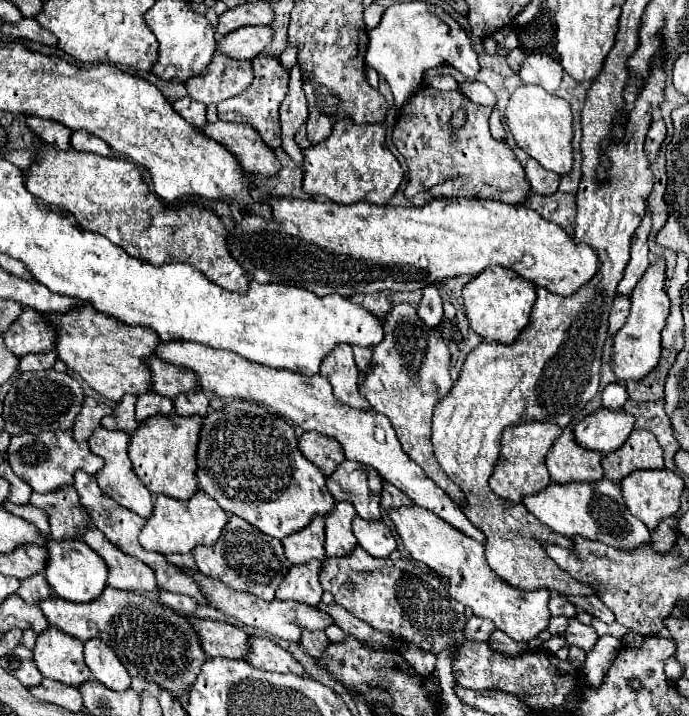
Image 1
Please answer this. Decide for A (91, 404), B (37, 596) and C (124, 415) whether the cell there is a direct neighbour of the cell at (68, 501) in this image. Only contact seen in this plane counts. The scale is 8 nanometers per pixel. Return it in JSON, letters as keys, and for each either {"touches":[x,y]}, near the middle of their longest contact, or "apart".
{"A":"apart","B":"apart","C":"apart"}

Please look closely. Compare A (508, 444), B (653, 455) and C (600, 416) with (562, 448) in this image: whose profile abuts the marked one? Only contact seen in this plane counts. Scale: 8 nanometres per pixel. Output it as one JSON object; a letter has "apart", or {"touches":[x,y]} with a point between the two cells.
{"A":{"touches":[546,456]},"B":{"touches":[602,466]},"C":{"touches":[583,447]}}

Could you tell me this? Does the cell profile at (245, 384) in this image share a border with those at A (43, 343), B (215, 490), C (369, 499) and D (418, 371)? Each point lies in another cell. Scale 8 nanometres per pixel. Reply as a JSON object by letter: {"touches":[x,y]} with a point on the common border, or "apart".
{"A":"apart","B":{"touches":[240,399]},"C":{"touches":[367,465]},"D":{"touches":[415,461]}}

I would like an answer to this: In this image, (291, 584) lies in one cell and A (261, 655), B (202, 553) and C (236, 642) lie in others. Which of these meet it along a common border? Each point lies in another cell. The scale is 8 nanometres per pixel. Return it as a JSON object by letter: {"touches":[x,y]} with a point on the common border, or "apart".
{"A":"apart","B":{"touches":[281,581]},"C":"apart"}

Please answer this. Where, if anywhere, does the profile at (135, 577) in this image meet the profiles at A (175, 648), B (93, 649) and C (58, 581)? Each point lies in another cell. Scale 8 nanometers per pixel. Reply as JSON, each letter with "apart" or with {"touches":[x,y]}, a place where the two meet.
{"A":{"touches":[122,589]},"B":"apart","C":{"touches":[99,556]}}

